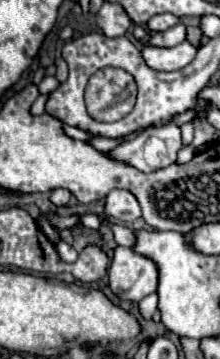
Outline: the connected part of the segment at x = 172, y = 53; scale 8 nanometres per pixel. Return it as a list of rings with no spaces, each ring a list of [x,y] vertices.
[[[183,41],[181,45],[171,47],[171,49],[153,47],[153,45],[143,45],[143,49],[141,49],[143,61],[155,71],[183,69],[185,65],[189,65],[195,59],[195,53],[197,53],[197,49],[189,41]]]

